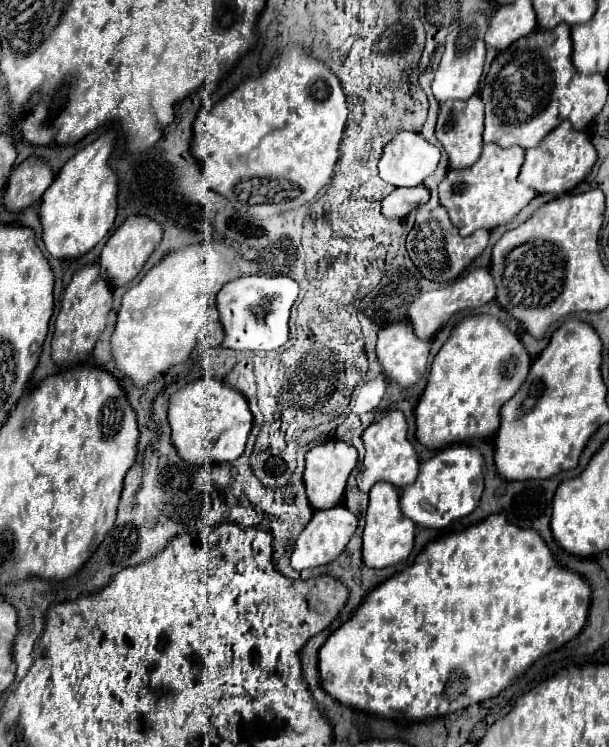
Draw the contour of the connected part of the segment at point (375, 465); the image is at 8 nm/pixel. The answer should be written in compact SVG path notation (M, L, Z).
M397 409L383 413L379 419L373 421L363 433L363 443L365 443L365 459L363 467L357 475L357 485L363 493L367 493L377 481L389 481L395 487L405 487L411 485L417 475L419 475L419 457L409 441L409 427L405 421L405 415Z

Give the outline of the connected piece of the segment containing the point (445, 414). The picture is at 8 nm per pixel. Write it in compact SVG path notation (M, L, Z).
M471 315L459 321L437 353L427 387L415 409L417 439L439 449L465 439L493 437L501 425L501 407L519 391L531 357L515 333L493 315Z

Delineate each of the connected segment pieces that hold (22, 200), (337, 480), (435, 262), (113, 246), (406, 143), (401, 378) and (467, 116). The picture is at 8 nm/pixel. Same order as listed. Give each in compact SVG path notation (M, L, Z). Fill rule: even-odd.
M29 157L15 167L7 181L5 207L9 211L21 211L39 201L45 189L53 181L53 171L45 159Z
M331 439L327 443L321 443L313 449L309 449L309 453L305 457L303 481L305 481L307 499L309 499L311 507L313 509L329 509L329 507L339 505L343 499L343 493L345 493L347 477L355 469L355 465L357 465L357 451L355 451L355 447L347 445L345 441Z
M441 205L433 211L419 207L415 227L407 235L407 251L415 267L423 273L423 277L435 283L449 283L487 247L487 241L489 241L487 229L475 231L471 237L461 237L459 231L451 225L449 215Z
M131 215L123 221L121 227L115 229L115 233L109 237L109 241L105 243L101 255L99 255L99 265L101 265L101 271L107 273L107 277L111 279L111 285L113 287L119 287L119 285L127 285L129 281L133 281L139 271L143 269L145 261L149 259L149 255L155 251L155 247L159 245L163 237L163 229L157 221L145 217L145 215Z
M401 131L383 149L379 177L393 187L417 187L439 163L439 149L429 145L419 133Z
M407 319L391 323L379 331L377 359L391 381L413 387L427 371L429 343L415 335Z
M473 95L467 101L441 103L439 119L437 119L437 127L435 127L435 137L445 147L447 155L449 155L451 169L453 167L463 169L463 167L473 165L479 159L481 147L483 147L483 101L481 101L481 97Z

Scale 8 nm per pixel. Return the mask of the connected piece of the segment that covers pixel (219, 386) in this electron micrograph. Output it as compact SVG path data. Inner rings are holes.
M211 377L189 383L171 395L169 425L171 441L185 461L197 465L231 463L245 449L247 435L253 425L253 415L249 411L247 399L237 389Z

